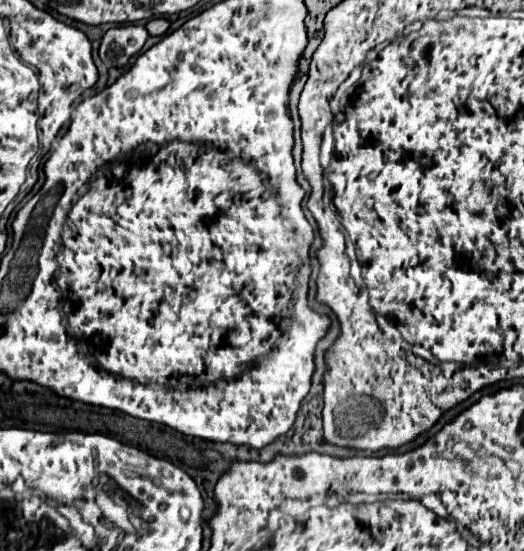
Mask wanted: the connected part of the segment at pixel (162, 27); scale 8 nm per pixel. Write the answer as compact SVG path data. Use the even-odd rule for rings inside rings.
M162 17L160 19L152 19L152 21L146 23L146 29L148 29L150 35L164 35L168 31L168 27L170 27L170 21L162 19Z

